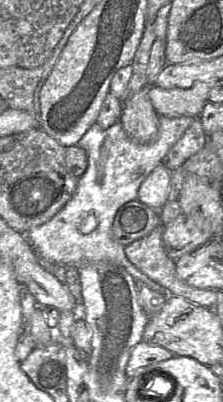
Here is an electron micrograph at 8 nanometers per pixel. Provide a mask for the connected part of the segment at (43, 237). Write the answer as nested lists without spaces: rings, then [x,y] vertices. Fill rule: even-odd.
[[[159,116],[157,137],[146,144],[130,139],[120,121],[106,129],[95,122],[77,143],[88,155],[88,167],[78,179],[74,195],[49,221],[21,233],[25,234],[40,260],[75,266],[87,262],[109,261],[123,267],[135,281],[141,282],[141,285],[167,293],[162,286],[141,273],[128,260],[124,253],[125,247],[117,244],[112,238],[112,225],[118,210],[126,203],[137,200],[142,182],[162,164],[162,159],[193,120],[193,117],[187,116]]]

